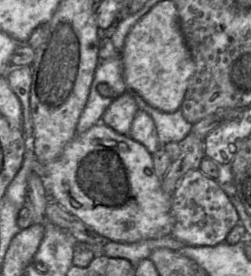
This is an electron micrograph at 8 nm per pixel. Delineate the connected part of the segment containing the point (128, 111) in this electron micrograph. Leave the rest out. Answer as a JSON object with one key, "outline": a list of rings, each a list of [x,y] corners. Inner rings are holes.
{"outline":[[[126,92],[113,100],[103,113],[101,122],[120,134],[128,135],[139,109],[134,97]]]}

